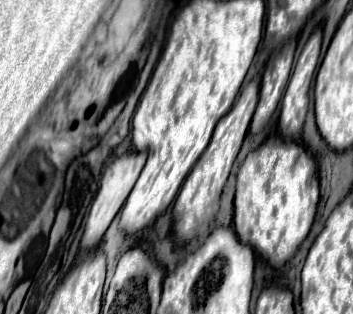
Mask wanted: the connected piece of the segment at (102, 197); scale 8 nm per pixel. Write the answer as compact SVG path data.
M130 149L130 151L126 151L124 155L116 157L116 159L102 171L100 189L98 189L98 193L96 193L92 205L90 205L90 211L88 211L88 217L86 217L84 235L82 235L82 241L80 241L82 253L88 253L90 249L94 249L94 247L100 243L100 239L102 239L102 235L106 233L108 225L112 223L114 215L120 211L120 207L124 205L126 197L130 195L130 191L132 191L132 187L134 187L138 175L140 175L144 163L146 163L146 151L134 151L134 149Z

